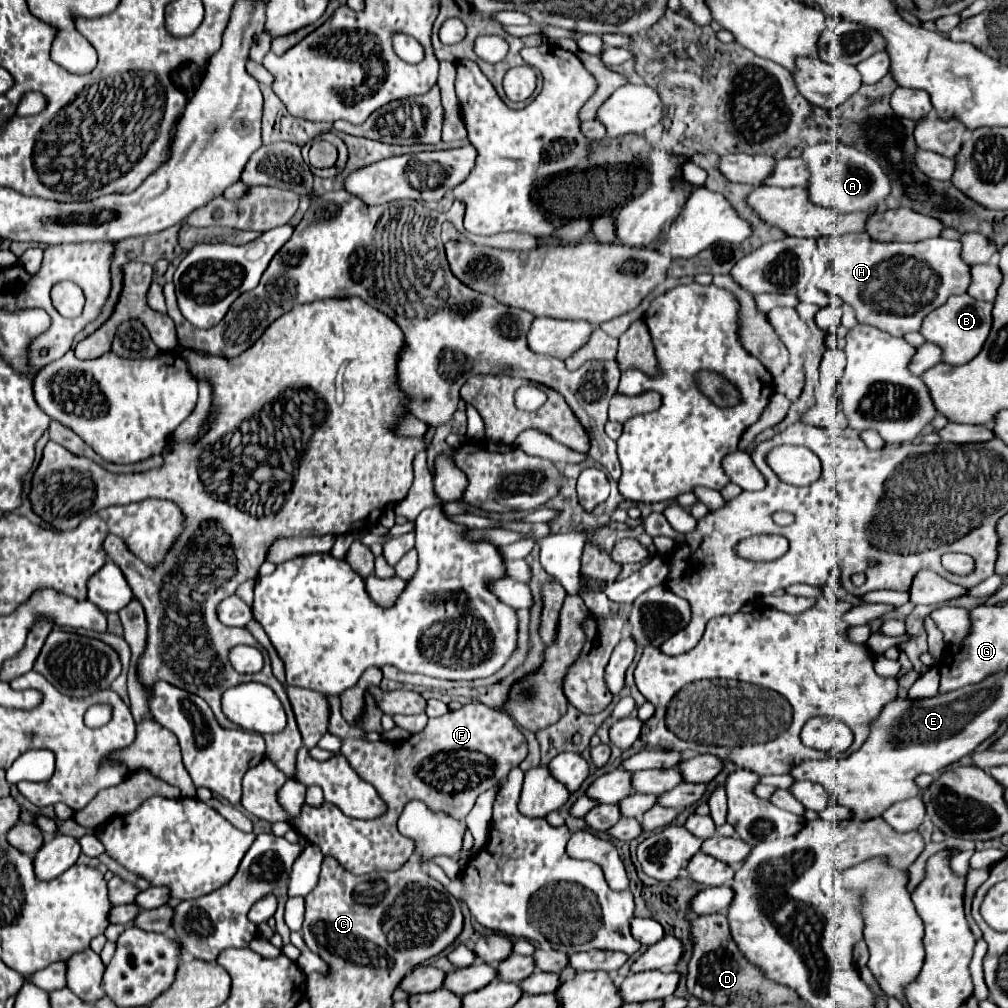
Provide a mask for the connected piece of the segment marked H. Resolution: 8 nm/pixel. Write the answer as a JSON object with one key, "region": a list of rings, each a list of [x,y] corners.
{"region":[[[847,233],[831,239],[817,239],[817,249],[827,261],[827,271],[821,281],[821,291],[839,297],[851,305],[859,323],[879,327],[895,337],[903,337],[909,331],[919,331],[921,321],[927,313],[941,307],[949,295],[961,295],[969,287],[969,265],[961,261],[961,243],[949,239],[927,239],[919,243],[877,243],[867,233]]]}

